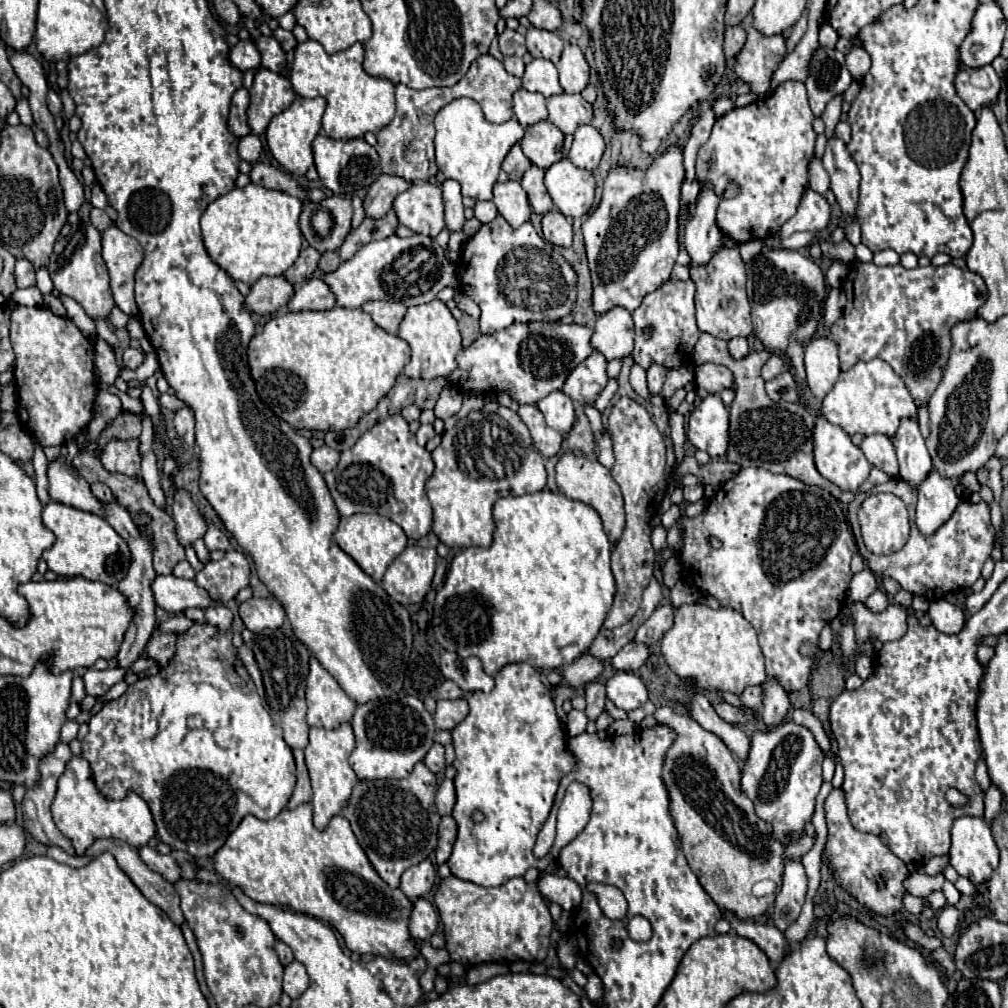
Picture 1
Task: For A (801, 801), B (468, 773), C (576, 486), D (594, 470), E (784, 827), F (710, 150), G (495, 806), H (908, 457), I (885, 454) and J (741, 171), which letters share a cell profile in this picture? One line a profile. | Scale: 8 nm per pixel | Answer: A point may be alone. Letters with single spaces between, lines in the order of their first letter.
A E
B G
C D
F J
H
I

